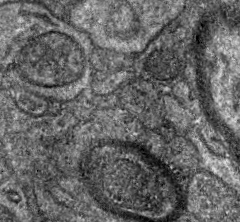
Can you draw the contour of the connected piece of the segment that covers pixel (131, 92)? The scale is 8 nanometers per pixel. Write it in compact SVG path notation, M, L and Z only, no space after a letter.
M137 77L117 93L120 106L134 114L147 130L158 130L165 120L162 89Z

